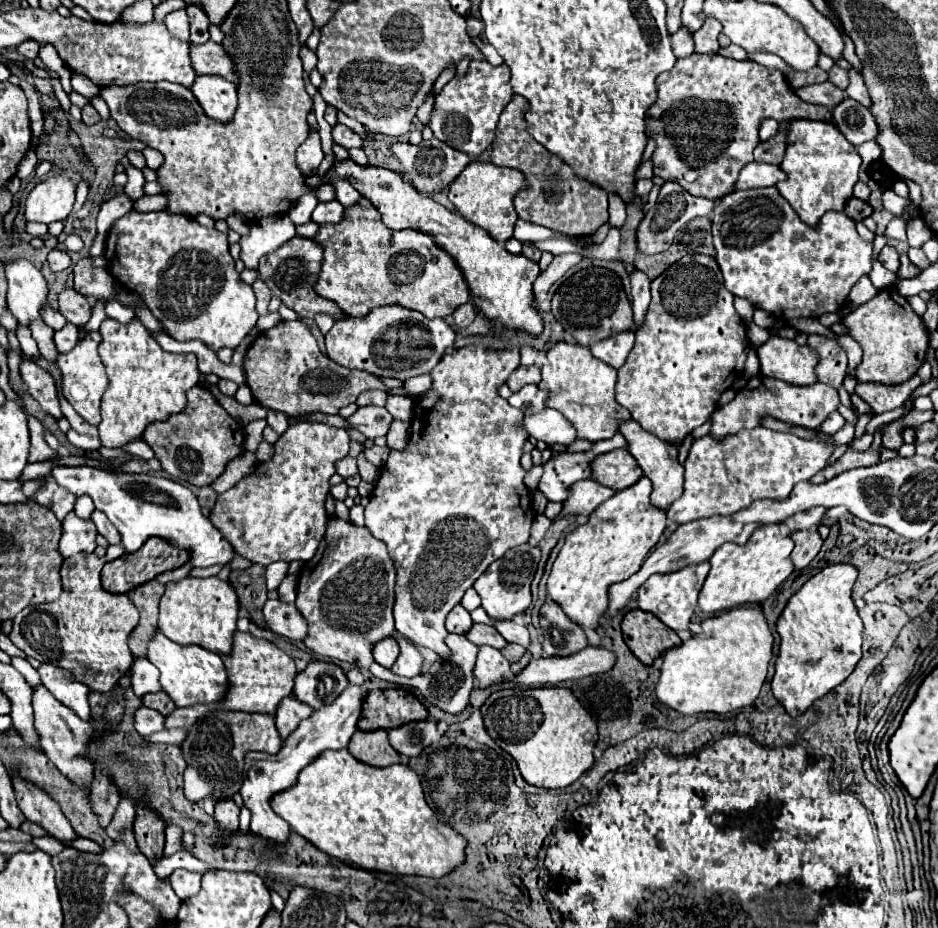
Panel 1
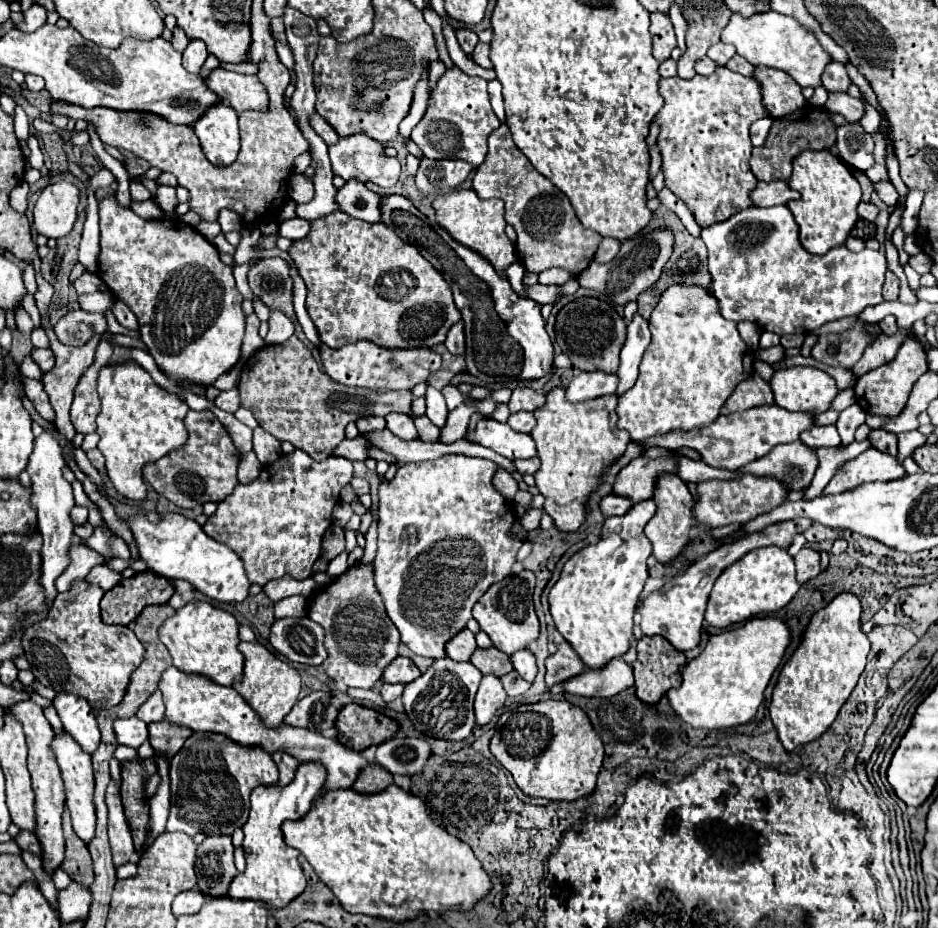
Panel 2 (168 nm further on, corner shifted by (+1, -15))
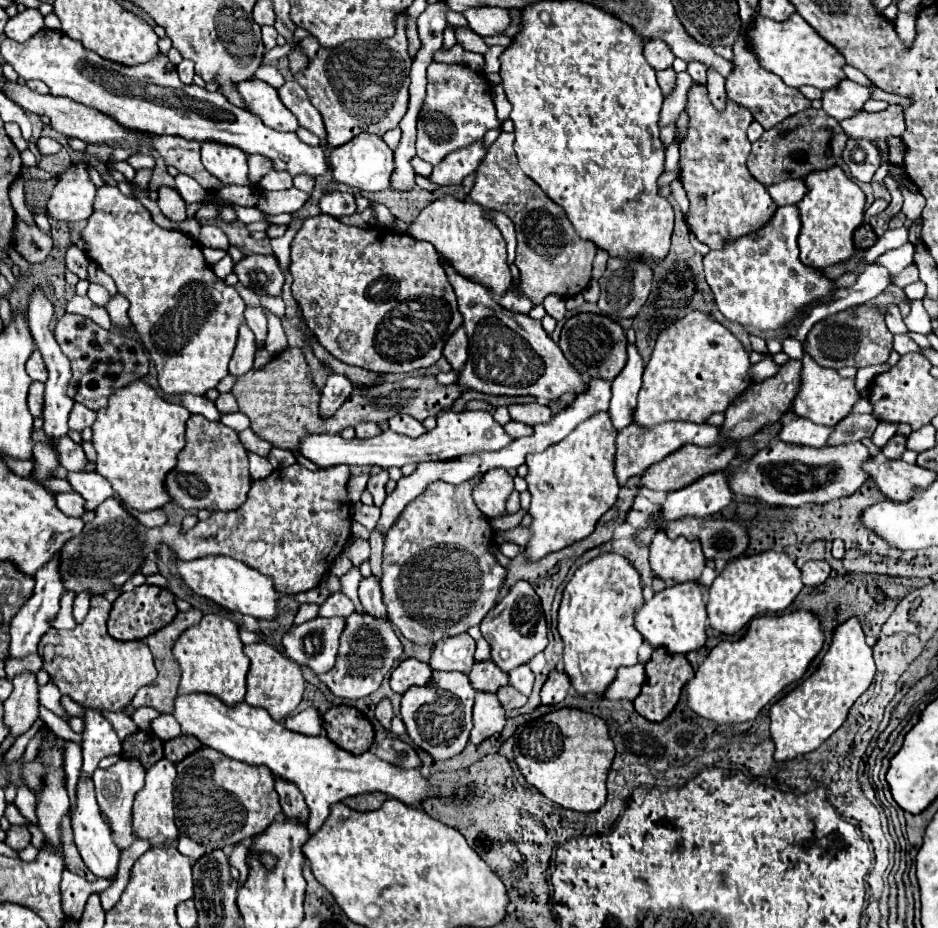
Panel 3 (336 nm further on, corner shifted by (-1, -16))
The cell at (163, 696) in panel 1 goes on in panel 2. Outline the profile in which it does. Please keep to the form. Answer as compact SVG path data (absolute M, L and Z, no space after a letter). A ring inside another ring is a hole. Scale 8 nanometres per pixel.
M168 721L150 723L148 731L150 731L148 739L150 739L150 745L154 747L156 755L166 757L168 761L182 749L184 741L192 735L192 731L188 731L186 727L178 727Z

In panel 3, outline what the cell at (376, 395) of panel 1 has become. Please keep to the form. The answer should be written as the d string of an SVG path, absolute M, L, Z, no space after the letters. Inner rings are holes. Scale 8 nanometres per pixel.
M360 422L356 426L356 436L358 438L370 438L370 436L380 434L380 432L382 432L382 428L380 428L378 422Z

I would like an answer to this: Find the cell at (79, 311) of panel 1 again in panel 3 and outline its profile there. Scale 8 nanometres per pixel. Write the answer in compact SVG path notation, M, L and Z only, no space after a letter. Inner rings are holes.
M64 314L54 328L54 338L58 346L62 348L62 352L72 362L72 380L70 380L68 396L72 396L76 402L92 410L106 406L108 396L116 388L122 388L148 374L150 358L148 358L146 348L142 348L140 342L124 334L104 330L102 326L98 326L94 320L86 316Z

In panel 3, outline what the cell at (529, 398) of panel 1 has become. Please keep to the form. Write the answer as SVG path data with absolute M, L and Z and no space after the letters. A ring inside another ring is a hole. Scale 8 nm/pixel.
M510 420L510 422L504 426L504 430L506 430L512 438L522 438L522 436L530 436L530 434L532 434L532 426L528 426L528 424L524 424L524 422L514 422L514 420Z

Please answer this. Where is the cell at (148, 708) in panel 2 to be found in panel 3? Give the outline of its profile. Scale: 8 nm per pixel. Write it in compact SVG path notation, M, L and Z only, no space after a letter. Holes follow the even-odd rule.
M160 714L158 718L152 720L152 730L160 740L170 740L180 736L180 724L176 722L176 718L172 714Z

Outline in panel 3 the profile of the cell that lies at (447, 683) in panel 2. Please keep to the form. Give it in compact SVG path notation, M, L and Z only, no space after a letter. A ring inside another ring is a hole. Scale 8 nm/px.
M432 672L432 684L408 688L402 694L400 718L416 746L426 750L434 760L448 760L464 750L472 730L472 704L476 690L464 672Z

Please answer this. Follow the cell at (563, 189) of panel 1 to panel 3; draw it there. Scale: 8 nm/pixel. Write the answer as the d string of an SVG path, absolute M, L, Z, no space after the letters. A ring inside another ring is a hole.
M500 132L498 140L490 146L478 168L470 200L484 208L504 212L516 224L516 266L520 270L522 294L526 294L534 304L540 304L546 294L558 294L562 298L576 296L592 280L592 260L596 256L596 246L588 240L580 240L564 210L520 170L512 142L514 134Z

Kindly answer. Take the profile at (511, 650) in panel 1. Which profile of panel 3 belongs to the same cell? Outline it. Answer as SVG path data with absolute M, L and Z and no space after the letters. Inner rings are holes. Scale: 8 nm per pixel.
M506 684L504 688L500 688L500 692L496 692L496 696L500 698L500 702L502 702L502 706L504 706L506 710L520 708L520 706L524 706L526 700L528 700L522 692L516 692L510 684Z

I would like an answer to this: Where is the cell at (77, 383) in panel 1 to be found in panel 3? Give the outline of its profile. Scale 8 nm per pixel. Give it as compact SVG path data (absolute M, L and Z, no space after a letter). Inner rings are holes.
M74 404L72 412L70 412L70 420L68 420L70 430L82 432L84 428L92 428L94 422L96 422L96 412L94 410L84 408L82 404Z

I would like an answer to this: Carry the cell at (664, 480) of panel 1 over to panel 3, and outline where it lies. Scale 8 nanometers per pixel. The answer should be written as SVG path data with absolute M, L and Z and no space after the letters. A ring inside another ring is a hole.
M664 530L656 532L650 544L650 568L662 580L686 582L698 580L704 570L706 558L700 548L700 540L688 540L684 536L668 538Z

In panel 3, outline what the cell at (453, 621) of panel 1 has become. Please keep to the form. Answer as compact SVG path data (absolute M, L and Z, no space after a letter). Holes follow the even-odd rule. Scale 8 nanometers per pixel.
M466 632L460 636L444 638L432 648L430 666L434 670L470 672L470 668L474 664L474 650L476 650L476 642Z

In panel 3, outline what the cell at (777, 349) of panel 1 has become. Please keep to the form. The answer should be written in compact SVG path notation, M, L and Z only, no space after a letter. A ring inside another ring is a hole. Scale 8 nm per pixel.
M804 350L802 359L802 376L800 376L800 386L798 392L792 400L792 410L802 416L812 420L814 424L828 424L834 426L838 424L844 416L848 416L850 408L854 406L854 402L860 398L860 394L854 388L854 380L850 378L840 378L836 370L832 368L824 368L816 362L812 362L812 356L808 356L808 352Z

